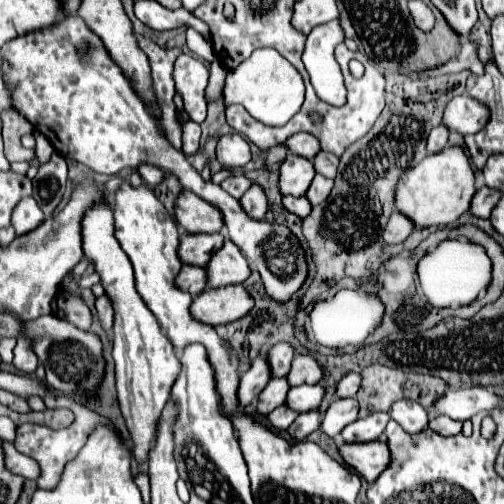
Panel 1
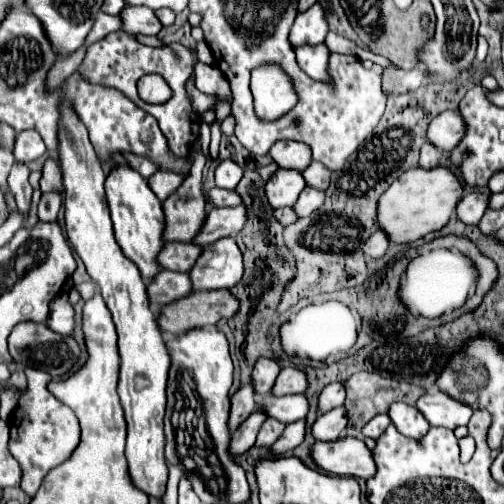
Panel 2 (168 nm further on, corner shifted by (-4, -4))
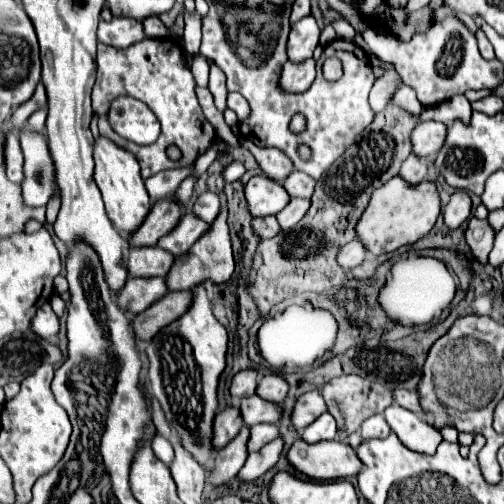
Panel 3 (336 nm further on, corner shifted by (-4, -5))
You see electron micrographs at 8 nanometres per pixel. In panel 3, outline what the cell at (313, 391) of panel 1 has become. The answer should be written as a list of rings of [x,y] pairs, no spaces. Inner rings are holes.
[[[258,394],[244,398],[240,402],[240,410],[242,410],[242,418],[246,426],[254,426],[254,424],[276,424],[282,418],[282,408],[278,404],[272,404],[264,398],[260,398]]]

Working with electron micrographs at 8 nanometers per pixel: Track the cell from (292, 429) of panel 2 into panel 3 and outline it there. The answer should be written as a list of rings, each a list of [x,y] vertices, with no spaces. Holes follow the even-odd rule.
[[[276,438],[270,444],[266,444],[262,450],[252,452],[248,456],[246,464],[242,466],[242,470],[238,472],[238,478],[240,480],[256,480],[258,476],[262,476],[268,468],[272,468],[280,460],[282,448],[284,448],[284,440]]]

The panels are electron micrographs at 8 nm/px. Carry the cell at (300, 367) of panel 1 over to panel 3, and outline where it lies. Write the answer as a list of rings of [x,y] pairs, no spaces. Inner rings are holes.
[[[266,374],[266,376],[260,380],[256,394],[262,396],[264,400],[282,404],[284,398],[286,398],[286,394],[288,394],[288,382],[286,382],[280,374]]]

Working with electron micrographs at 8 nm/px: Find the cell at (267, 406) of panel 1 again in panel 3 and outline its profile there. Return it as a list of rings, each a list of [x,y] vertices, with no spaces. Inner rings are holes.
[[[242,428],[232,442],[228,442],[222,450],[218,450],[212,476],[208,476],[208,482],[212,486],[220,486],[240,472],[240,468],[248,458],[248,446],[246,446],[248,436],[250,436],[250,430]]]

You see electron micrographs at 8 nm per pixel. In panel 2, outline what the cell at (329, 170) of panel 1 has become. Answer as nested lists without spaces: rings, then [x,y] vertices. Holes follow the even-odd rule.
[[[312,161],[302,171],[302,175],[304,175],[304,181],[306,181],[308,187],[314,187],[314,189],[320,189],[320,191],[324,191],[330,183],[330,171],[326,167],[322,167],[322,163],[316,163],[316,161]]]

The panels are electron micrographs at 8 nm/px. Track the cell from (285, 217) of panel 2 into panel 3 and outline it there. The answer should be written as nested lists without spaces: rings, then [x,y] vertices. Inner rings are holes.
[[[276,216],[254,218],[252,228],[254,228],[254,232],[256,232],[260,238],[272,238],[272,236],[276,236],[276,234],[280,232],[280,224],[278,224]]]

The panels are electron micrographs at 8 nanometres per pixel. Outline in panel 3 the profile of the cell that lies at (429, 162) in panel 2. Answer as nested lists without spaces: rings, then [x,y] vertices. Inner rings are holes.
[[[410,154],[400,168],[400,176],[410,184],[420,184],[426,178],[426,174],[428,174],[428,166],[416,154]]]

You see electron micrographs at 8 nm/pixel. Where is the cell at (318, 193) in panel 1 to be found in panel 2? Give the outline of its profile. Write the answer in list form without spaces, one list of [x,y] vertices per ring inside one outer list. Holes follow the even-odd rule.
[[[306,187],[306,189],[300,193],[300,197],[298,197],[298,201],[294,203],[292,209],[296,211],[298,217],[308,217],[308,215],[312,215],[322,203],[324,203],[324,191]]]

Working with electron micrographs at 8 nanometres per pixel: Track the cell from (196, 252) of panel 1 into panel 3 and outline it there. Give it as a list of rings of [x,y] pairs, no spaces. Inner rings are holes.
[[[160,246],[132,248],[128,252],[128,274],[130,276],[168,276],[176,256],[162,250]]]

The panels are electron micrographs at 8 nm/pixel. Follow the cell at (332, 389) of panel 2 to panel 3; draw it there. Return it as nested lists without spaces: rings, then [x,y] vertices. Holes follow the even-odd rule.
[[[318,390],[306,392],[304,396],[300,396],[300,400],[294,406],[292,424],[296,426],[296,430],[304,430],[308,424],[312,424],[324,412],[328,412],[328,406],[324,404],[322,394]]]

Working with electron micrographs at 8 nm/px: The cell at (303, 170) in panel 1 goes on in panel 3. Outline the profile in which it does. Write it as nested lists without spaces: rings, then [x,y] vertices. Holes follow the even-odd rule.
[[[254,176],[246,184],[246,200],[252,216],[268,216],[278,214],[290,202],[290,194],[276,180],[270,180],[268,176]]]

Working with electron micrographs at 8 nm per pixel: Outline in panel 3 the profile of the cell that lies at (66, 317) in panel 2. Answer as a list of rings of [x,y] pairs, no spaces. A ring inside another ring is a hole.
[[[48,302],[40,308],[40,312],[36,312],[36,316],[32,320],[32,330],[38,336],[44,336],[46,340],[52,340],[52,338],[58,336],[58,332],[60,332],[60,320],[54,314],[54,310],[50,308]]]

